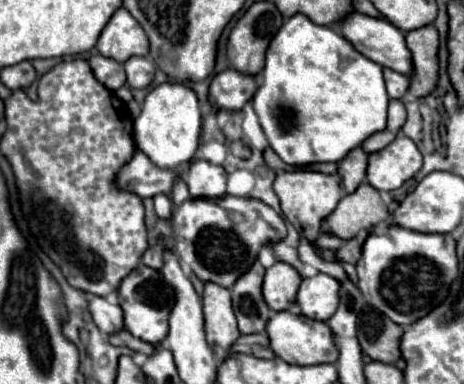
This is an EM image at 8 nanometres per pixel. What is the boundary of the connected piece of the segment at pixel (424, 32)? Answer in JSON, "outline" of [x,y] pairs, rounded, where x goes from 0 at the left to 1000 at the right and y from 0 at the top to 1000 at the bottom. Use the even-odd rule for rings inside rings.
{"outline":[[[914,68],[875,89],[875,115],[892,151],[892,198],[884,203],[884,245],[909,255],[922,250],[944,219],[944,78],[940,68]]]}

